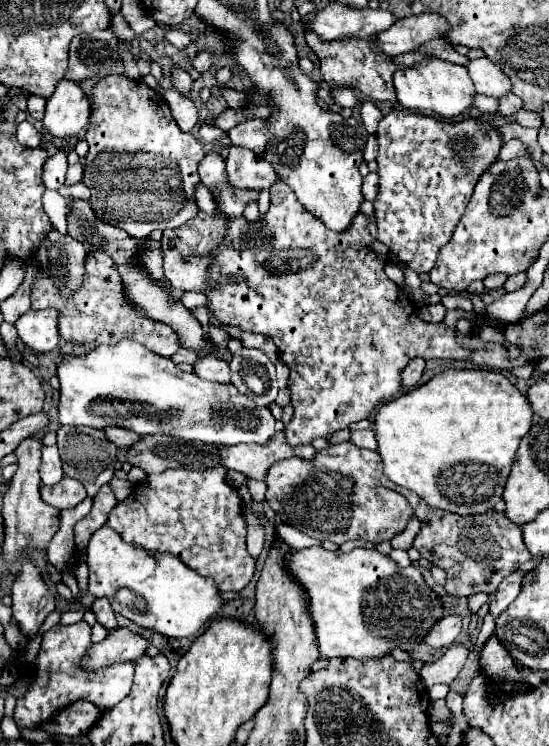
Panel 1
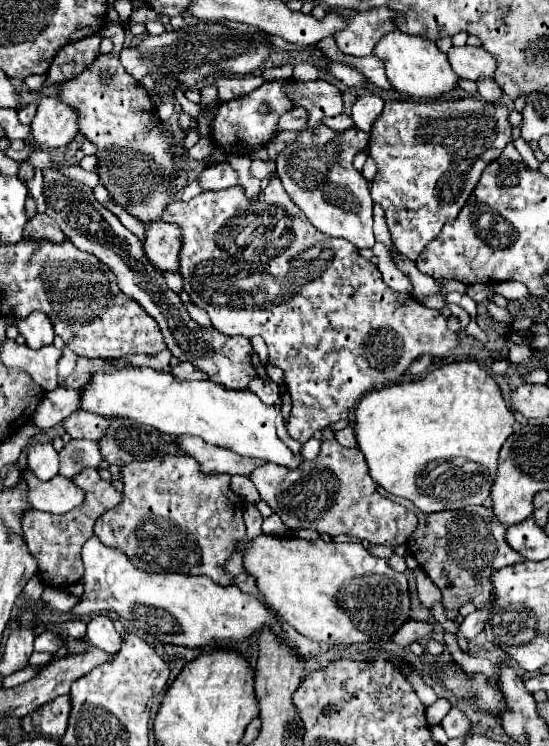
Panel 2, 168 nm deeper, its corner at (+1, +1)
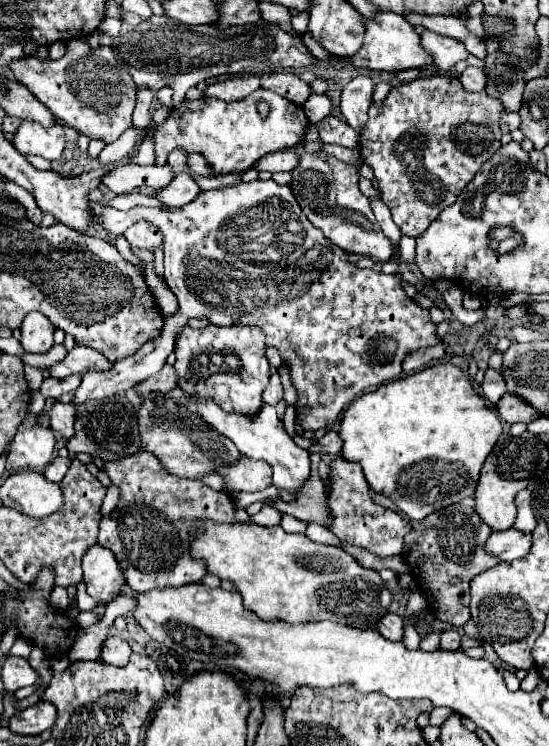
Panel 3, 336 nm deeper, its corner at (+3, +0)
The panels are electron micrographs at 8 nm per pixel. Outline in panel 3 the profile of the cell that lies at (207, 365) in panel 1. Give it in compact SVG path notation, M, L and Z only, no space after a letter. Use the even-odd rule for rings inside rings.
M165 365L157 375L145 379L145 383L139 383L137 393L141 395L141 391L163 391L163 395L171 393L173 389L177 389L177 373L173 365Z

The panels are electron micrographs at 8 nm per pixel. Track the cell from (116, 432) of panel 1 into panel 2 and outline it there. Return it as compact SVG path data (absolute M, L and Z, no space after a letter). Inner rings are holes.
M77 410L75 414L67 416L61 426L67 434L73 438L87 438L87 440L99 440L107 430L107 420L99 418L97 414L89 414L87 410Z

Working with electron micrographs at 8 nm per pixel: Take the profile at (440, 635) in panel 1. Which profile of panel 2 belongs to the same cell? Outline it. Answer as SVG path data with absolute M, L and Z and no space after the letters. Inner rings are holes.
M411 620L411 622L405 622L393 636L393 642L397 646L407 646L415 640L419 640L421 636L427 636L431 634L433 628L429 624L423 624L423 622L417 622L417 620Z

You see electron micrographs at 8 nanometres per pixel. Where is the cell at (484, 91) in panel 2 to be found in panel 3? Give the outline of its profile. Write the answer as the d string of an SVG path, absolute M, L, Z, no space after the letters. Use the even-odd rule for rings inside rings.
M467 67L467 69L461 73L461 85L463 85L467 91L485 91L485 87L487 87L487 77L485 77L483 69L479 69L479 67Z

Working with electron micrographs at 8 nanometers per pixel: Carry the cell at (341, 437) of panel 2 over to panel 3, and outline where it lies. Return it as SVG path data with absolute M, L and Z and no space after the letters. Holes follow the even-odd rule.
M327 431L321 439L319 439L319 445L313 445L309 451L315 451L315 453L329 453L329 455L339 455L341 453L341 437L337 431Z

